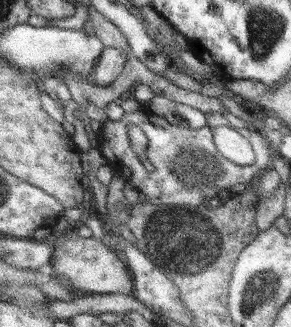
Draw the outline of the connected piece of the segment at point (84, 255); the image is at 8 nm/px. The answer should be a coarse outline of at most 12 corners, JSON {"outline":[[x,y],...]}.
{"outline":[[100,239],[54,240],[49,266],[86,294],[132,295],[134,276]]}

